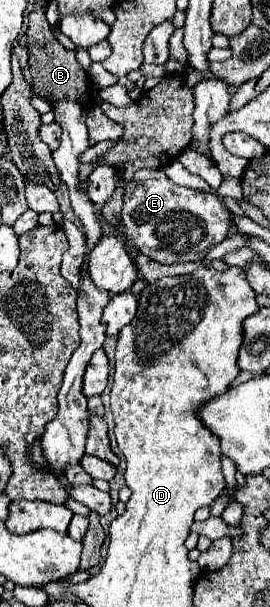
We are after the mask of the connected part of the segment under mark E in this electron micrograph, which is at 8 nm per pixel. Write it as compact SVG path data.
M139 170L133 178L133 186L125 190L125 202L121 220L125 226L125 238L145 256L161 264L175 264L175 262L195 262L203 260L207 250L221 240L227 238L229 228L229 210L225 208L223 200L215 194L207 194L193 188L183 188L173 184L163 170Z

